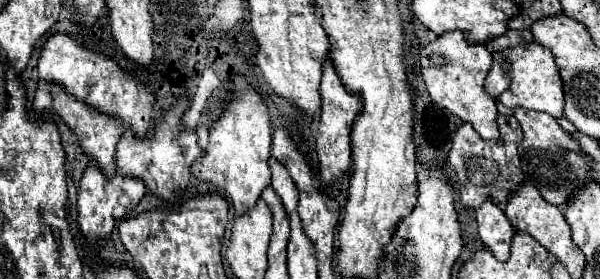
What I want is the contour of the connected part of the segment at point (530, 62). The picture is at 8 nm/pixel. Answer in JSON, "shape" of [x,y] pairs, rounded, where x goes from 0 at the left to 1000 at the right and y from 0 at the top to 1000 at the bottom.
{"shape":[[[883,154],[880,168],[860,168],[853,183],[837,183],[837,197],[843,204],[843,254],[853,276],[853,297],[833,341],[833,362],[850,391],[873,384],[873,391],[903,398],[903,405],[913,405],[933,427],[940,412],[937,405],[940,398],[940,297],[923,226],[920,183],[913,183],[910,168],[897,154]]]}

